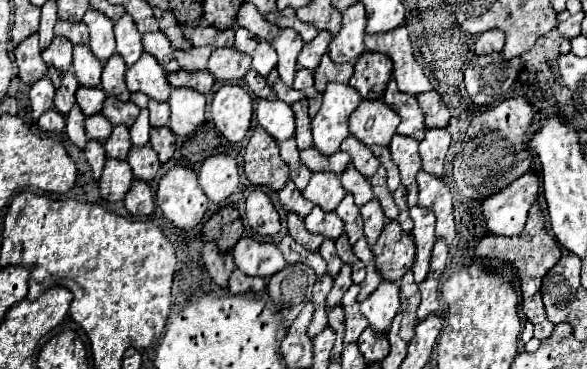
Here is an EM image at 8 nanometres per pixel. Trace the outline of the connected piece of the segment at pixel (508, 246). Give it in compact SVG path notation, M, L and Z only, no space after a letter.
M539 204L533 206L533 210L529 210L529 218L527 218L527 224L523 228L521 234L517 236L511 236L511 238L505 238L505 236L495 236L495 234L489 234L485 236L477 248L475 248L475 256L477 258L499 258L507 264L511 264L517 272L517 278L519 278L519 288L521 288L521 308L523 308L523 314L527 320L533 322L535 326L535 338L539 340L545 340L551 336L553 332L553 324L547 320L545 316L545 308L543 308L543 302L541 302L541 280L543 276L549 272L549 268L553 268L559 258L561 258L561 248L547 224L547 216L545 212L539 208Z

